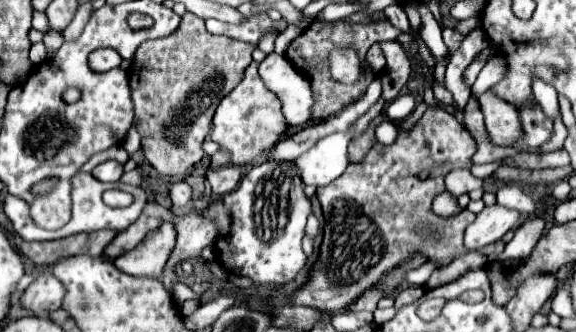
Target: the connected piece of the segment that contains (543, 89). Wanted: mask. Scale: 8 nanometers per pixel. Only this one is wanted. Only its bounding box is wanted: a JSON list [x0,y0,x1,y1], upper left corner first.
[533,79,559,119]

